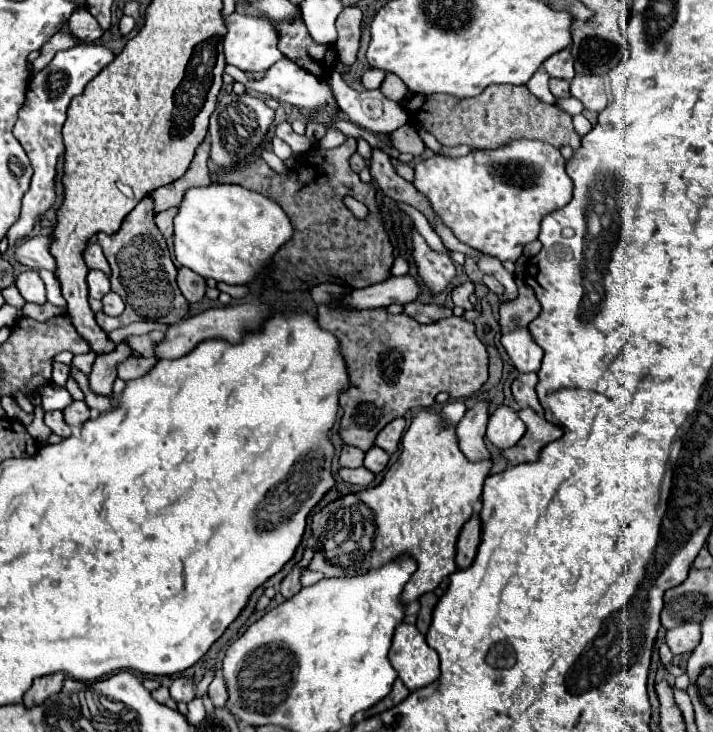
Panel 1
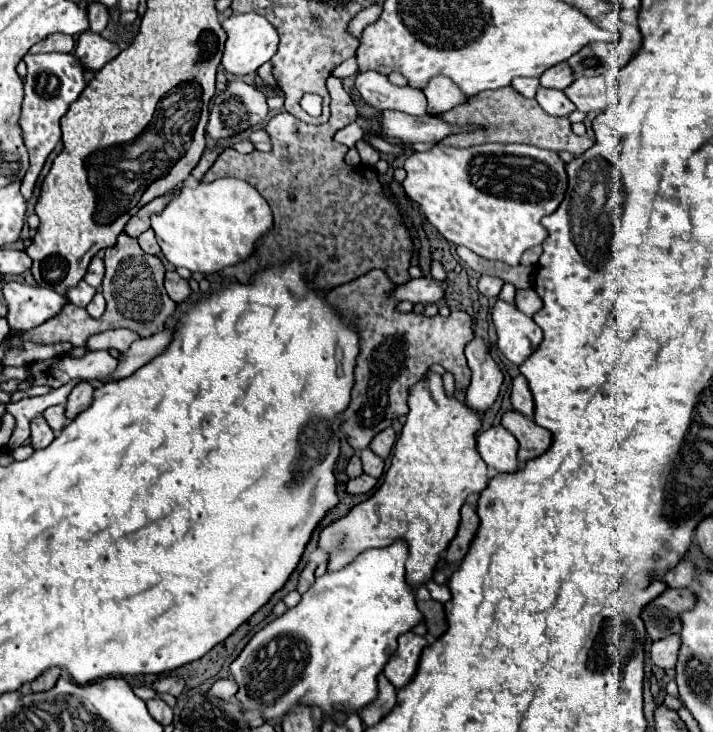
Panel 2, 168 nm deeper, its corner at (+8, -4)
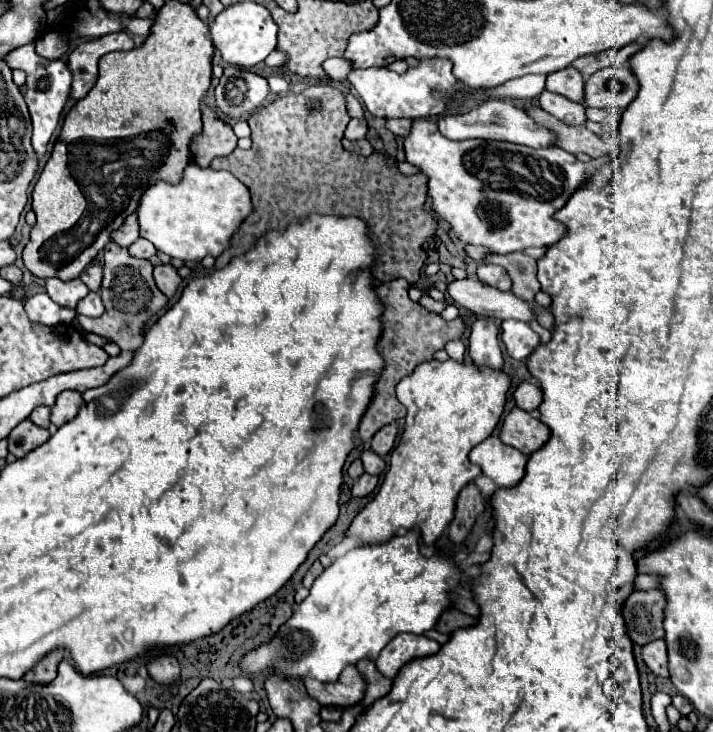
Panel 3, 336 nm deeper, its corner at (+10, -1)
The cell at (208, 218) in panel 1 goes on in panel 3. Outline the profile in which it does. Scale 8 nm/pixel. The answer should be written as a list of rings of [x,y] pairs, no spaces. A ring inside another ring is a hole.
[[[191,161],[179,183],[157,181],[149,185],[135,213],[139,235],[151,241],[159,251],[181,261],[201,261],[207,255],[219,257],[229,247],[229,237],[251,213],[251,197],[249,189],[229,171],[203,169]]]

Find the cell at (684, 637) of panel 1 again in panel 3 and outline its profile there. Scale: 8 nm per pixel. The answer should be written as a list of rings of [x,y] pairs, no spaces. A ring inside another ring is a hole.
[[[657,639],[657,641],[651,641],[649,645],[645,645],[641,651],[641,657],[643,657],[645,665],[649,667],[649,671],[653,671],[657,677],[669,677],[667,649],[665,649],[663,639]]]

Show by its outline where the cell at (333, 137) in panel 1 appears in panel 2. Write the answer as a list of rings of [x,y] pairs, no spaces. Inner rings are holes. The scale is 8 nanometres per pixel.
[[[349,124],[349,126],[345,126],[343,130],[337,130],[335,136],[333,136],[335,142],[345,144],[345,146],[349,146],[349,148],[353,148],[353,144],[355,144],[357,140],[361,140],[361,138],[363,138],[363,130],[361,130],[357,124]]]

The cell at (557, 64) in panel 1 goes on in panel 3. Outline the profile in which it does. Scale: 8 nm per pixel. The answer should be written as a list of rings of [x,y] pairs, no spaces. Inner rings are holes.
[[[567,67],[557,73],[551,73],[547,77],[545,89],[557,95],[563,95],[575,103],[585,101],[585,81],[583,81],[583,75],[575,67]]]

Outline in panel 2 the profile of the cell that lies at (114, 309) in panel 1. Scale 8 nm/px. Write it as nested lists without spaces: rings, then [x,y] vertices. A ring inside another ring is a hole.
[[[97,292],[95,298],[91,300],[91,304],[87,304],[87,312],[93,318],[101,318],[103,316],[103,312],[105,312],[105,298],[101,296],[101,292]]]

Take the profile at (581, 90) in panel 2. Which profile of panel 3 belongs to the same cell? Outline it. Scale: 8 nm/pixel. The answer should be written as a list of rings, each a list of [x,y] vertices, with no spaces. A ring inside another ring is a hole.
[[[609,67],[585,81],[585,105],[623,111],[639,93],[639,81],[629,67]]]

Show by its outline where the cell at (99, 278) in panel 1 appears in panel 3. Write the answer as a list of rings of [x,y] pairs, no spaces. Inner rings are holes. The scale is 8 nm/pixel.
[[[47,279],[47,293],[57,305],[75,309],[77,303],[89,293],[89,289],[81,279],[71,279],[71,281]]]

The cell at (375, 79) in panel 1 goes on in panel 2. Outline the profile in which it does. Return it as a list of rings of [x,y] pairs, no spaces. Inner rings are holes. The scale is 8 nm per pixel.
[[[363,72],[357,76],[357,90],[363,100],[375,110],[401,110],[411,116],[423,116],[427,112],[427,98],[421,90],[393,86],[387,76],[379,72]]]

